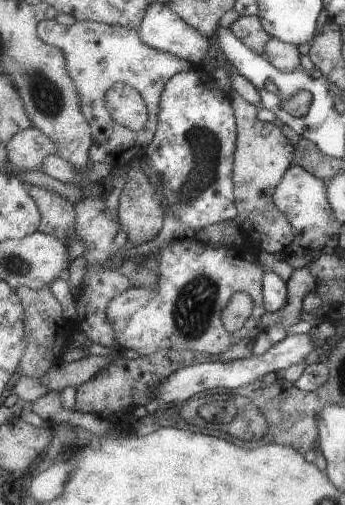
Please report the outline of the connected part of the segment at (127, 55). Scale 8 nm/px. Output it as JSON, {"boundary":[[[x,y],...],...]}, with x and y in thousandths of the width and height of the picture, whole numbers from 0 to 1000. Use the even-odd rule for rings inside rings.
{"boundary":[[[145,38],[116,44],[110,65],[128,83],[162,87],[183,95],[194,117],[194,137],[223,170],[235,216],[264,250],[267,289],[261,309],[272,323],[313,323],[330,333],[374,325],[383,313],[417,313],[429,287],[458,253],[461,194],[470,190],[475,168],[504,152],[510,145],[545,139],[557,127],[519,111],[504,111],[481,101],[446,99],[432,93],[409,73],[403,57],[380,57],[362,51],[325,51],[278,42],[220,42],[209,51],[186,51],[168,38]],[[342,164],[365,164],[394,172],[423,196],[429,208],[429,246],[403,259],[377,257],[354,250],[322,232],[322,218],[310,214],[310,182]]]}

